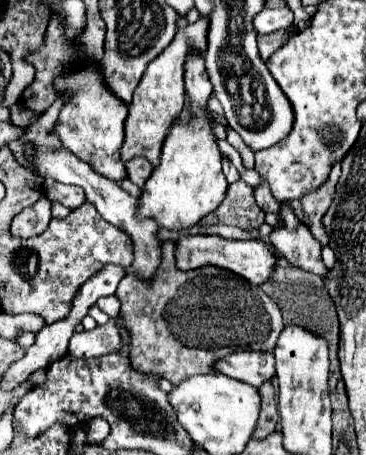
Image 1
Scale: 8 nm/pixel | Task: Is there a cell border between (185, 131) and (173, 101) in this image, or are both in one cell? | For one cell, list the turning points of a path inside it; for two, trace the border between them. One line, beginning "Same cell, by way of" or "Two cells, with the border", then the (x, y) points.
Two cells, with the border (154, 170), (159, 165), (161, 150), (165, 138), (167, 138), (168, 133), (171, 131), (172, 125), (175, 123), (175, 120), (179, 117)

